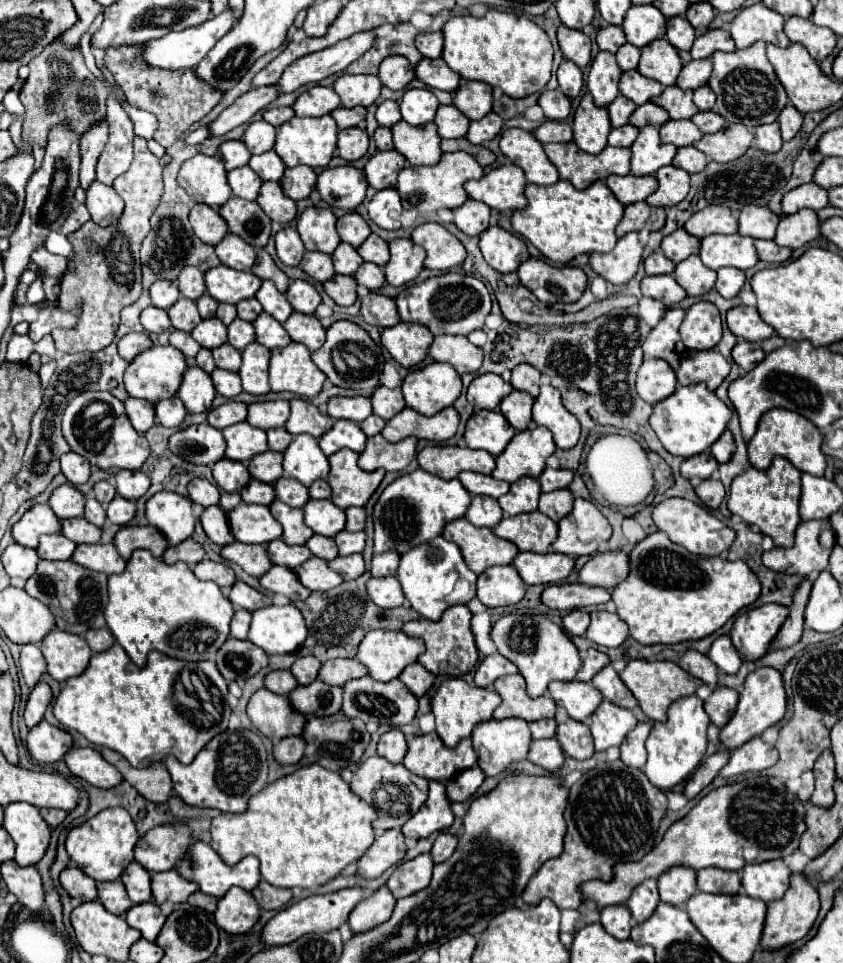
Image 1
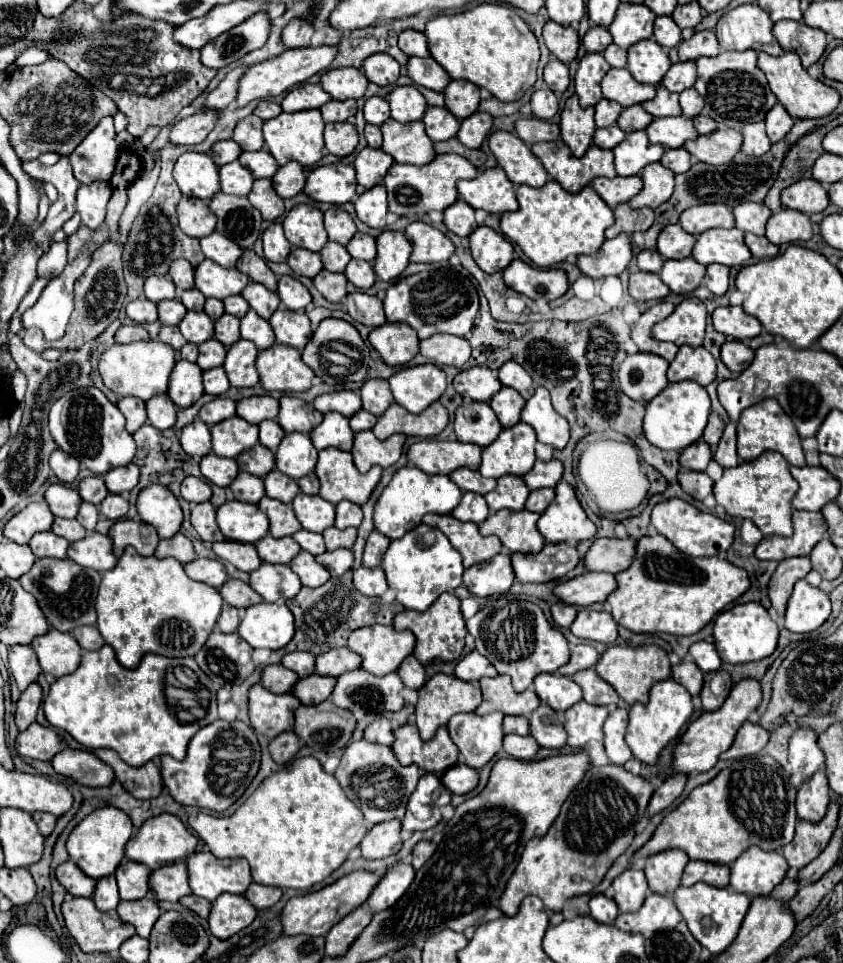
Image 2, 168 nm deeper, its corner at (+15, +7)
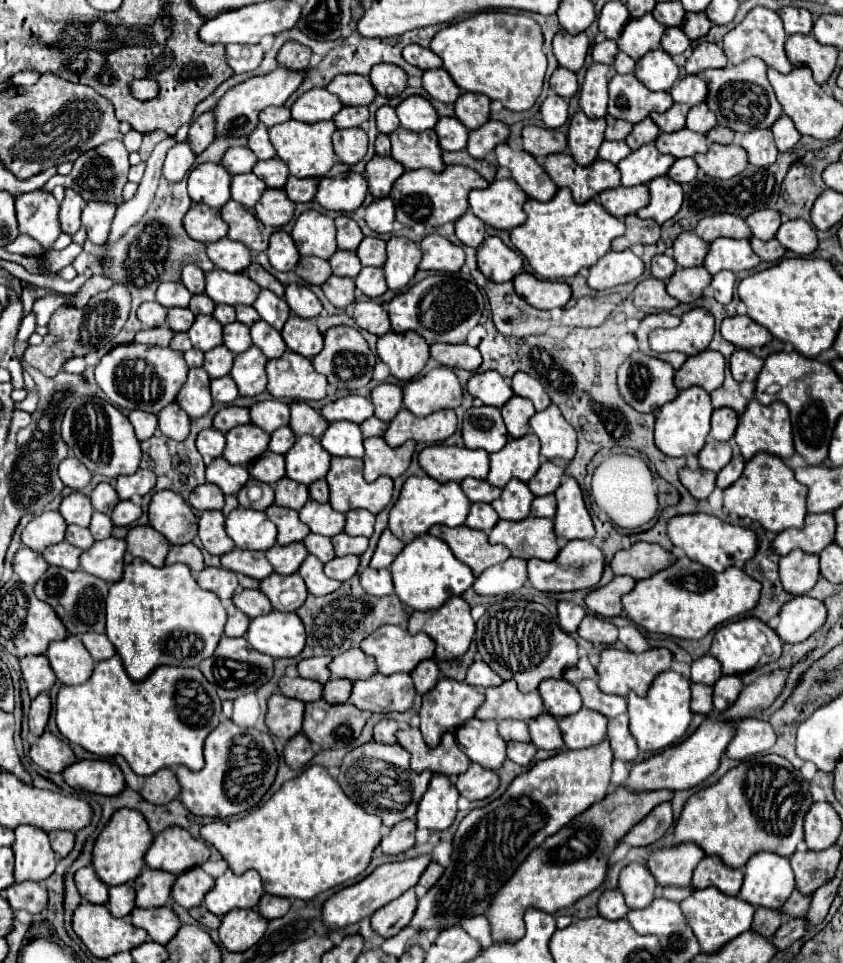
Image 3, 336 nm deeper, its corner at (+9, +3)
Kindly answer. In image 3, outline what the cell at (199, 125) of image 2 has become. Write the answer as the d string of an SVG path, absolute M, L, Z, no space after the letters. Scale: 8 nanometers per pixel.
M180 141L166 155L166 163L164 163L164 169L162 169L164 179L168 183L182 181L188 175L188 171L190 171L194 161L196 161L196 155L192 153L190 145L186 141Z

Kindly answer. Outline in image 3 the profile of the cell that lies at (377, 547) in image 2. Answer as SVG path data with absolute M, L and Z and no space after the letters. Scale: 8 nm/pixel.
M384 529L380 541L378 541L378 547L374 551L374 557L370 561L370 567L374 569L382 569L382 567L390 567L390 563L396 559L396 555L402 551L404 543L392 535L390 529Z

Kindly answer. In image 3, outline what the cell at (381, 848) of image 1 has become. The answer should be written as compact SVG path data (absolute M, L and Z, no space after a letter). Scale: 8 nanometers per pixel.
M402 821L402 823L394 825L390 829L390 833L380 843L382 853L386 853L386 855L400 855L400 853L408 851L416 843L414 833L416 833L416 821Z

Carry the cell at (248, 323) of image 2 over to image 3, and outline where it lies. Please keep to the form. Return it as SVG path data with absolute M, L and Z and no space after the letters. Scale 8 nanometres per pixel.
M258 321L250 327L252 343L262 349L268 359L278 359L286 351L286 343L278 331L274 331L266 321Z

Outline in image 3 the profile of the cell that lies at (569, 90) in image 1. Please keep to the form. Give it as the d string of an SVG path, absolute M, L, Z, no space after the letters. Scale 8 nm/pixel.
M558 67L552 77L550 77L550 87L564 99L570 99L576 91L578 91L578 83L576 83L576 73Z

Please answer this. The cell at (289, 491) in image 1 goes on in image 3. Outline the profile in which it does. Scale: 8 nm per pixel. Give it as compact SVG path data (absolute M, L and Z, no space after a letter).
M288 477L280 479L274 487L276 491L276 505L280 507L288 507L288 509L294 509L294 511L300 511L302 505L308 501L308 487L302 485L302 483L296 483Z

